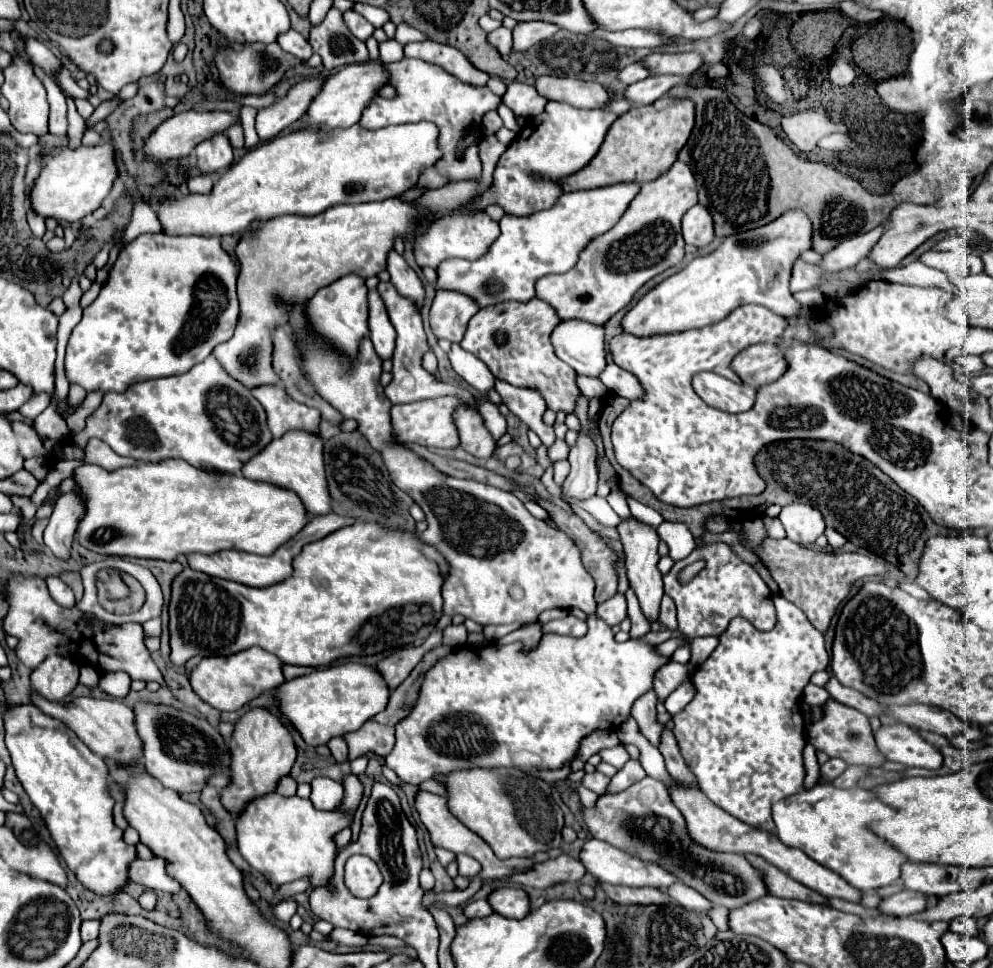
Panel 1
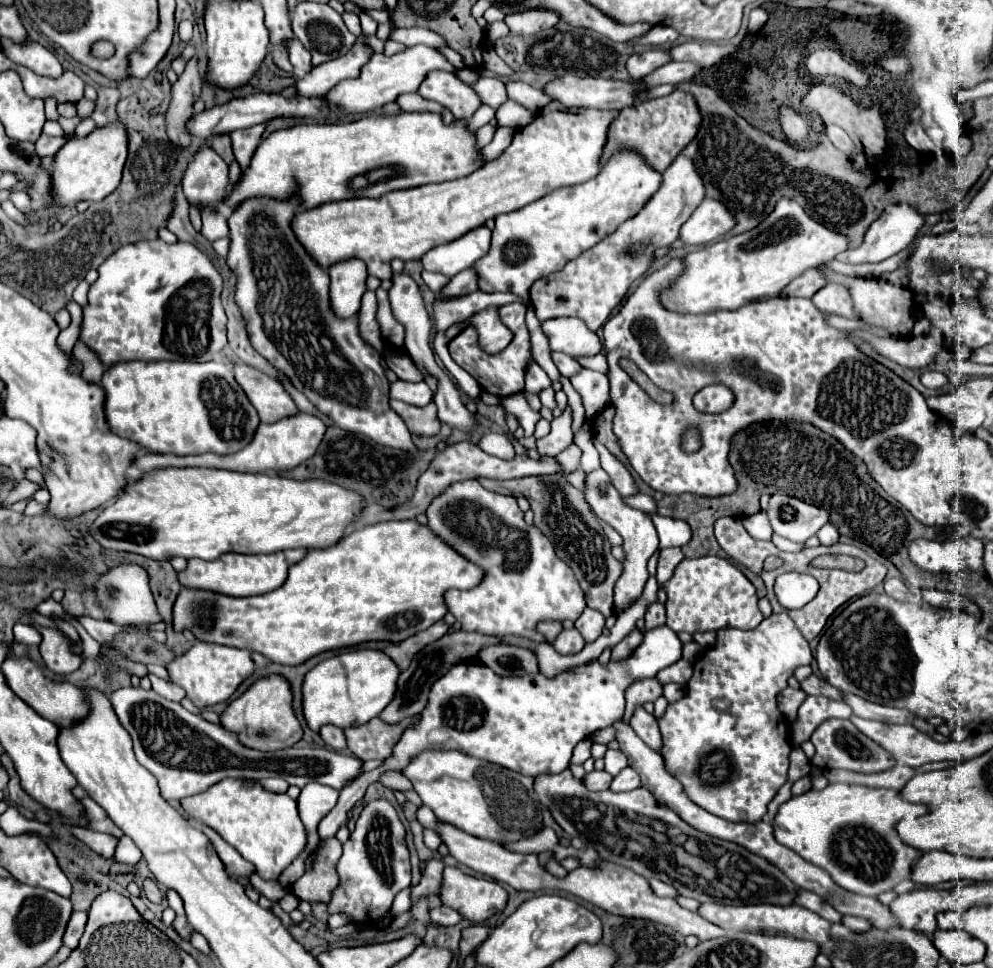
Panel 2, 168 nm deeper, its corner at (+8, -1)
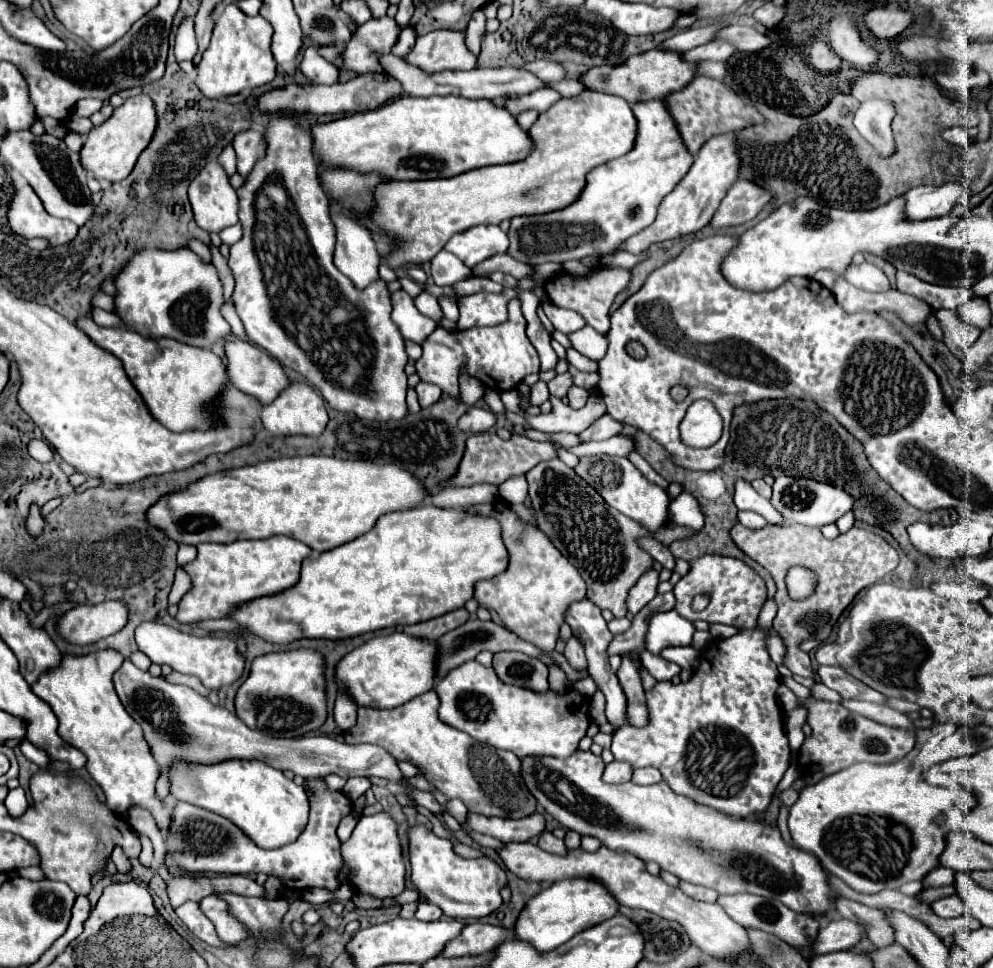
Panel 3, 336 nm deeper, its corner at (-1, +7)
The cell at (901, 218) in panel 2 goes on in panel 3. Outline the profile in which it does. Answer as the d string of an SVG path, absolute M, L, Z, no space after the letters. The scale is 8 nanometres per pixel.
M944 183L938 187L922 185L910 189L906 197L906 217L914 221L944 217L952 213L952 207L960 199L968 199L972 193L960 183Z

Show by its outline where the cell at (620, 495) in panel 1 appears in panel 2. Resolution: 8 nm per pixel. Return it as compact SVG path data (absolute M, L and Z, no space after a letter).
M637 493L637 495L623 497L623 499L625 499L625 503L629 503L629 507L637 507L639 511L647 511L647 513L653 513L655 511L655 501L649 495Z

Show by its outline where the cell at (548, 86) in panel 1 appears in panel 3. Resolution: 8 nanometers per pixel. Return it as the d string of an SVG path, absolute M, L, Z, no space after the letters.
M650 49L642 55L632 55L630 59L626 59L626 63L622 63L618 67L610 67L610 65L594 67L582 77L582 83L592 91L618 95L618 97L624 97L630 103L634 103L634 101L644 101L644 99L646 101L658 99L658 97L670 95L674 91L680 91L696 77L696 69L698 69L698 63L684 63L682 53L678 53L678 51Z

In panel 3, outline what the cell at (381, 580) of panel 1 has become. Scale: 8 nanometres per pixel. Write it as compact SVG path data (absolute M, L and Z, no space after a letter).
M422 505L422 507L408 509L408 511L386 513L362 537L356 537L354 541L348 541L348 543L344 543L344 545L340 545L336 549L330 549L326 553L312 553L304 561L300 581L294 587L290 587L288 591L284 591L280 595L262 597L262 599L256 599L256 601L248 603L242 609L236 609L232 613L232 619L236 619L240 625L244 625L252 635L258 635L258 637L262 637L266 641L272 641L272 643L292 643L292 641L302 639L302 637L308 637L308 639L346 639L346 637L356 637L356 635L376 631L376 629L384 629L384 627L398 627L398 625L428 621L428 619L434 619L434 617L444 615L448 611L460 609L460 607L464 607L464 603L468 599L474 597L474 585L478 581L496 577L502 571L506 571L506 567L508 567L508 549L506 549L506 545L502 541L500 523L494 517L484 517L484 515L478 515L478 513L470 513L466 509L442 509L442 507L434 507L434 505Z

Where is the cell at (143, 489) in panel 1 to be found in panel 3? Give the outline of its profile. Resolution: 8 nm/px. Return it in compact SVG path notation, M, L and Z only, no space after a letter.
M312 455L264 461L250 467L206 475L204 479L192 483L188 489L178 491L170 497L162 497L154 507L148 509L148 521L154 527L164 529L176 543L234 543L240 539L290 535L292 539L298 539L310 549L322 553L364 535L374 527L380 515L388 511L418 507L426 497L430 497L430 491L416 475L412 475L412 471L406 471L406 467Z

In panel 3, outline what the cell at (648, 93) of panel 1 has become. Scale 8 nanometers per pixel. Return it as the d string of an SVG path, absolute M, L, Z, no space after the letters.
M710 41L700 45L684 55L686 61L726 61L730 55L736 53L736 47L724 41Z

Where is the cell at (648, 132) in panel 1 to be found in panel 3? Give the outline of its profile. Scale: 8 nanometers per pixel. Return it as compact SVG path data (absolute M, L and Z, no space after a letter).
M696 77L688 87L672 93L668 97L668 105L678 123L682 141L692 155L696 155L700 151L700 147L714 135L740 131L742 127L762 123L762 115L754 107L754 101L738 95L722 79L712 79L712 77Z

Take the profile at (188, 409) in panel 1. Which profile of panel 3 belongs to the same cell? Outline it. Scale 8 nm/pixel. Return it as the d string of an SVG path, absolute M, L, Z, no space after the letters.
M80 319L78 327L90 335L94 343L124 363L126 375L134 387L138 387L150 413L170 431L188 431L198 427L206 429L214 425L214 417L206 411L206 405L224 389L228 379L222 359L212 351L190 347L186 343L178 343L176 339L144 337L124 327L100 327L92 319Z

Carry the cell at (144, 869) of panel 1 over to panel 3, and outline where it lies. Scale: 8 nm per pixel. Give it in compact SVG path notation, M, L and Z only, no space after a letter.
M186 901L184 905L176 907L176 915L182 919L182 923L204 943L208 943L210 947L218 947L218 949L228 949L230 945L222 943L214 931L214 925L210 923L210 919L206 919L206 915L202 915L200 905L196 901Z

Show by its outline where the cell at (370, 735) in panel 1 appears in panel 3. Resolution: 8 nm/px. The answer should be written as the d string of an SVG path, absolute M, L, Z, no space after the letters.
M428 691L394 709L360 707L358 721L344 733L344 741L350 745L374 743L384 747L396 759L416 765L438 791L448 799L462 799L474 813L510 819L536 813L536 799L520 777L520 759L512 751L494 749L442 723L438 719L438 705L436 691Z

